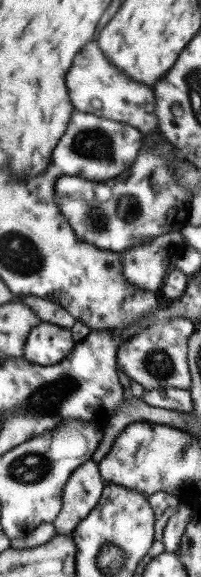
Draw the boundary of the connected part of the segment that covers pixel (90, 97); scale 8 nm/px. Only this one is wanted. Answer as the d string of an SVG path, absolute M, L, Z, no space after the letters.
M90 42L78 52L72 68L68 70L68 92L72 106L80 111L137 128L143 134L159 128L156 99L152 88L130 80L103 54L98 42Z

